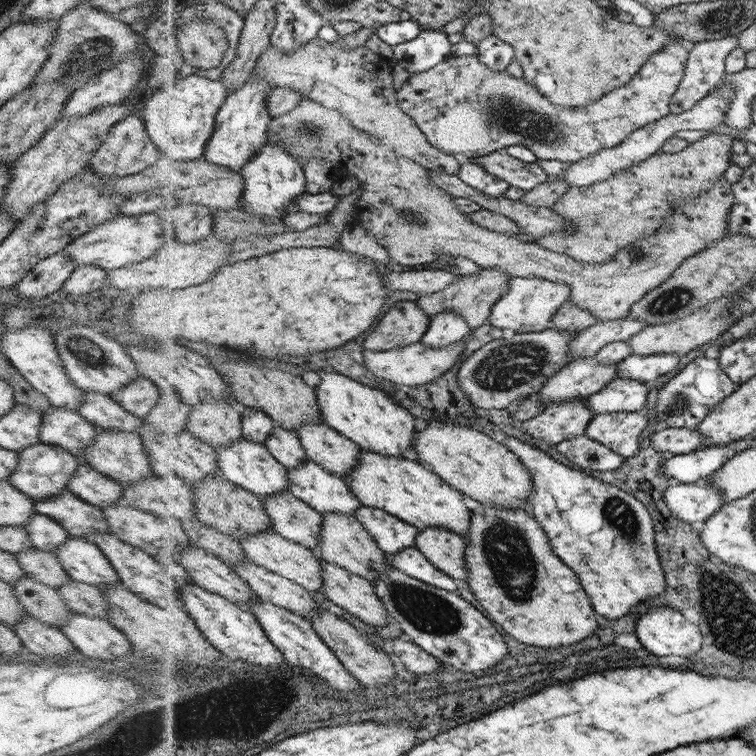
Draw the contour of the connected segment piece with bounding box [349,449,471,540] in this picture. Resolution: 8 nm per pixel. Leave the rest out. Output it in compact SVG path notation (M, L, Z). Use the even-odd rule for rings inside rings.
M363 449L361 463L351 474L349 484L365 506L386 510L412 524L419 531L440 527L454 531L466 540L471 511L464 503L462 492L444 482L440 475L426 470L419 462L406 458L388 458Z

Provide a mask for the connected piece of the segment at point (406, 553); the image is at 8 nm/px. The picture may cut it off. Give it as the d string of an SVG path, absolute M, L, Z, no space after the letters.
M415 546L407 548L394 556L394 565L412 578L418 578L428 584L440 587L442 590L456 592L456 584L451 576L440 571L435 564Z

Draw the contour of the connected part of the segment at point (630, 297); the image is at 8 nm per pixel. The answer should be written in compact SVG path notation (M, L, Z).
M306 99L292 112L275 119L269 133L269 142L288 148L290 154L298 159L304 169L312 159L326 159L328 163L332 163L332 169L346 168L348 175L358 176L366 188L364 188L364 194L358 198L357 205L362 206L366 210L366 214L361 218L354 219L353 223L365 226L377 241L390 251L394 263L405 265L410 269L418 263L428 264L436 256L443 256L447 259L452 256L462 256L462 258L476 262L481 268L504 271L510 277L544 278L552 282L563 282L570 287L569 300L576 307L591 312L597 322L606 322L627 316L632 306L640 302L647 292L664 284L687 258L695 256L722 239L727 232L729 210L735 204L734 191L723 176L710 190L703 192L696 198L691 198L689 202L681 202L675 208L675 212L671 216L667 216L667 220L656 232L637 240L630 246L625 246L608 262L580 262L568 255L548 250L537 242L522 242L510 234L472 224L471 220L467 219L466 213L456 208L453 203L454 196L430 180L429 170L414 163L398 148L397 152L388 152L388 148L374 144L374 136L357 127L341 109L327 107L320 102Z

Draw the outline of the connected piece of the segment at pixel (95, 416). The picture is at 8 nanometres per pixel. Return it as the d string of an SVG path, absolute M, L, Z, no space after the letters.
M85 392L83 403L77 410L88 422L104 430L138 432L137 428L145 422L128 412L118 398L102 392Z

